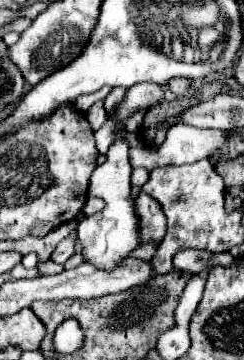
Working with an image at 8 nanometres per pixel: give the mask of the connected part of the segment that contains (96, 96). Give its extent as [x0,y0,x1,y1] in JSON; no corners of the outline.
[73,87,111,113]

